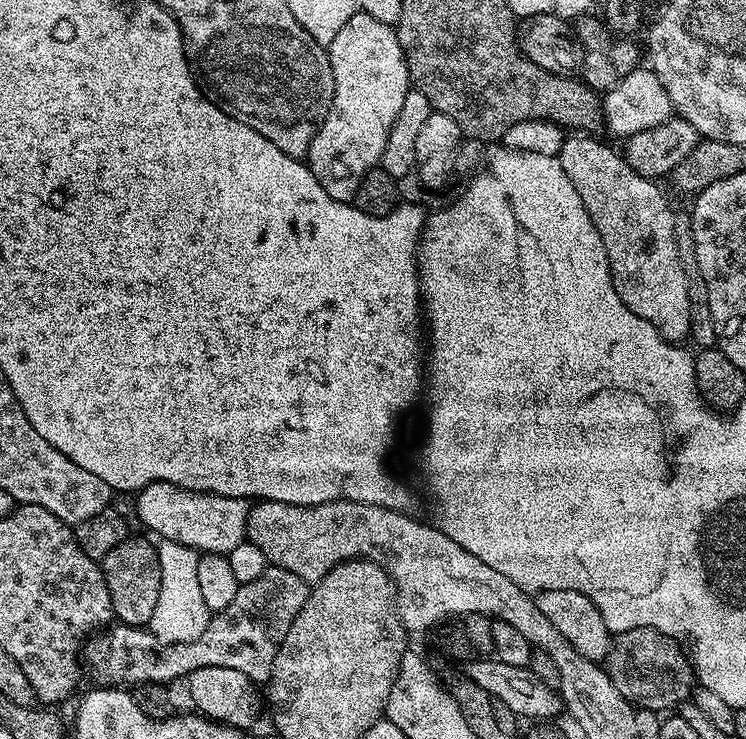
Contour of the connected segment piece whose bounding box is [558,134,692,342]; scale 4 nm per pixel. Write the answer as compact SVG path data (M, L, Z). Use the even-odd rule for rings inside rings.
M572 134L564 141L564 145L558 149L558 159L562 170L566 170L566 178L570 178L570 182L574 182L574 190L578 190L578 198L582 198L582 206L586 206L586 210L590 214L590 218L594 222L594 226L598 230L598 234L602 238L602 246L606 246L606 258L610 266L610 274L614 282L614 290L618 290L618 294L622 298L622 302L626 306L630 306L630 310L634 310L634 314L638 314L638 318L646 318L646 322L650 322L650 326L656 328L656 333L664 340L673 342L683 341L683 336L687 337L692 331L692 303L688 297L688 279L680 265L680 255L678 254L678 246L676 245L676 235L674 234L674 208L668 205L668 200L664 197L664 192L659 188L655 179L647 176L639 176L637 172L632 171L631 166L619 151L616 152L608 144L596 140L592 134Z

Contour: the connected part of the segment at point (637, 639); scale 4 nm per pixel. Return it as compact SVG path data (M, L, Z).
M653 628L619 633L612 641L606 667L608 677L614 686L618 686L618 694L622 694L622 698L629 700L636 708L648 708L657 714L679 709L694 691L694 673L688 653L678 641Z

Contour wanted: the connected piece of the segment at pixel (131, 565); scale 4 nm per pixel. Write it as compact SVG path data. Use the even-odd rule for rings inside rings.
M136 534L129 535L127 540L118 542L118 546L114 546L104 560L99 561L106 578L106 590L110 590L112 615L119 623L132 628L148 625L154 614L154 606L158 606L158 594L162 591L162 566L156 553L157 545L148 540Z

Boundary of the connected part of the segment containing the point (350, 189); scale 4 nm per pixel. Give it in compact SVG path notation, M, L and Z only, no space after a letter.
M357 10L338 30L334 42L327 45L330 66L334 74L334 98L330 102L330 110L320 124L319 130L308 147L306 163L311 168L314 178L330 194L330 198L345 202L355 201L356 191L362 178L380 163L382 150L386 150L386 138L390 138L390 126L394 126L394 118L398 118L398 110L402 106L402 98L406 98L410 87L406 58L402 54L402 46L396 37L396 29L386 22L378 22L378 18L370 18L370 14Z

